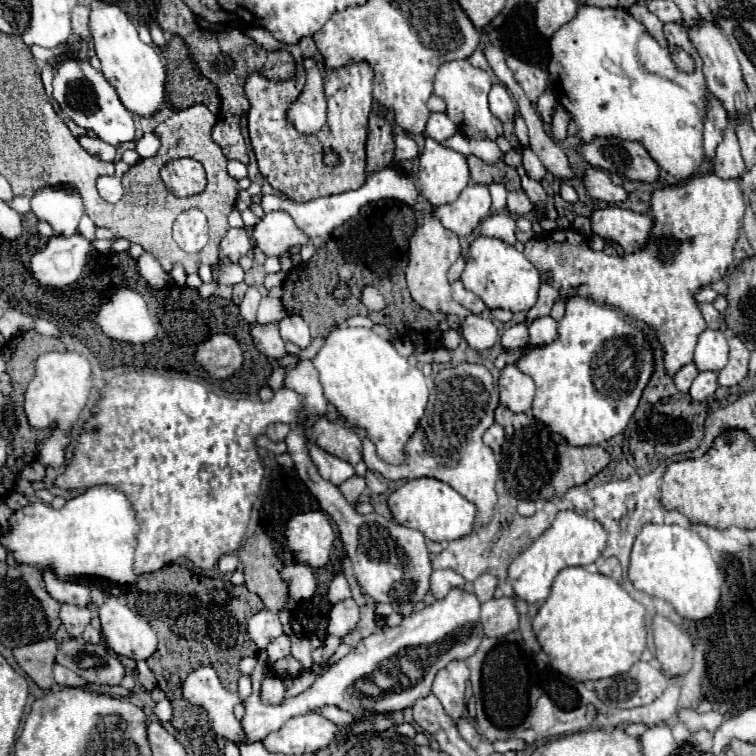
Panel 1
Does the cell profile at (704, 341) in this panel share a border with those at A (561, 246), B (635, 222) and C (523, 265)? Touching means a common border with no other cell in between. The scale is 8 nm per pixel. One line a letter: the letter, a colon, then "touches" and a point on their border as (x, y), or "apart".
A: touches (696, 344)
B: apart
C: apart

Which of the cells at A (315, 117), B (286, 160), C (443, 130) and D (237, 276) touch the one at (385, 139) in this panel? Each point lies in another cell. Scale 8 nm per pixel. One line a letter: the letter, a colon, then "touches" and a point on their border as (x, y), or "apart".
A: apart
B: touches (365, 143)
C: apart
D: apart

